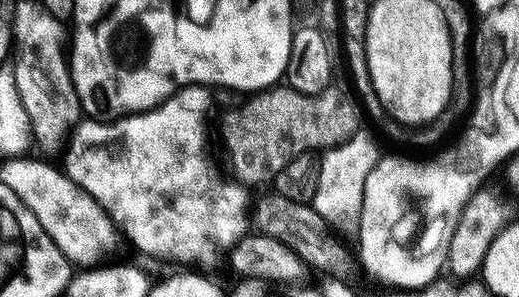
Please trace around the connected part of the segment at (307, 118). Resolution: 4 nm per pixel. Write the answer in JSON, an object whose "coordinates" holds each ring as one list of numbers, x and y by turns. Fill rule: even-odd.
{"coordinates":[[272,87,248,96,239,109,226,110,219,121,219,137,227,148,234,180,243,187,274,182,295,157,332,149,360,132,361,109,348,93,328,87,323,93,306,96,290,87]]}

